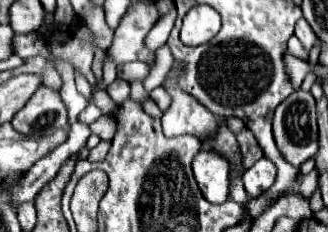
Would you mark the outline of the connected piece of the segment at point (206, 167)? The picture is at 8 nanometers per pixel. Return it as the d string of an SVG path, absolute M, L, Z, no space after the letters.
M202 148L192 160L194 178L208 202L222 204L228 200L228 174L230 164L214 150Z

